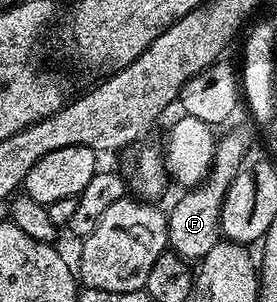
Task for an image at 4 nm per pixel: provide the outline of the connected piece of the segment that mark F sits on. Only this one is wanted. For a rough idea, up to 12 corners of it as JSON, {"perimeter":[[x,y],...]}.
{"perimeter":[[244,141],[216,142],[212,170],[167,210],[168,249],[199,263],[221,240]]}

